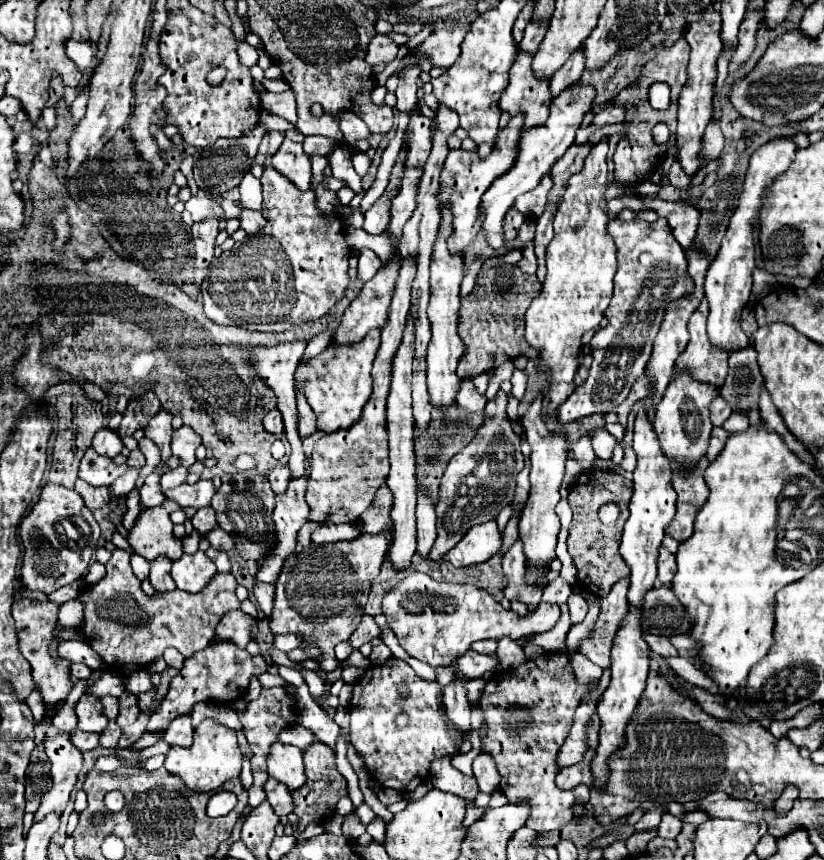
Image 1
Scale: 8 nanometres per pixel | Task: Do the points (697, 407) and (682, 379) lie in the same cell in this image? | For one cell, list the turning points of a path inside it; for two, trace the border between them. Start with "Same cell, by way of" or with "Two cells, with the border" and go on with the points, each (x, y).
Same cell, by way of (699, 403)

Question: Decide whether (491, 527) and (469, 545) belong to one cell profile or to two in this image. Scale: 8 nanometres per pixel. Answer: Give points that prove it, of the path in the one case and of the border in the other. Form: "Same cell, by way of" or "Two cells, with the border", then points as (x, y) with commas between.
Same cell, by way of (481, 541)

